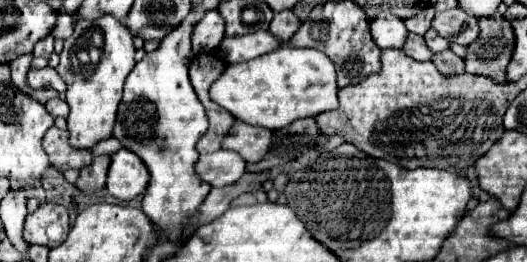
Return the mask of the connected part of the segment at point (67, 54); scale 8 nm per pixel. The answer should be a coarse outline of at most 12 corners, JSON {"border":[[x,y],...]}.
{"border":[[78,20],[64,42],[70,146],[112,138],[130,30]]}

